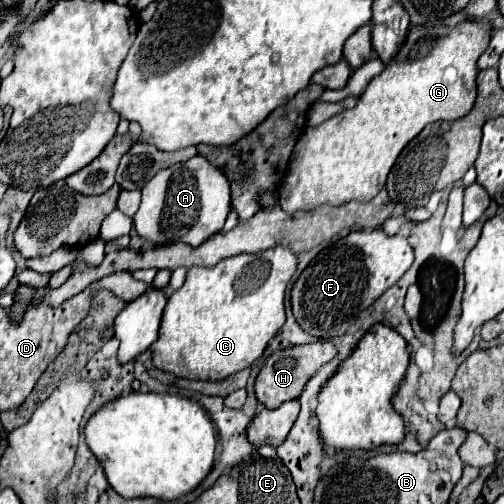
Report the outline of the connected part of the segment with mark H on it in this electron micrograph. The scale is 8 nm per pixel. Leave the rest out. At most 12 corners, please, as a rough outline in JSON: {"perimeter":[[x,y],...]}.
{"perimeter":[[328,340],[274,352],[256,398],[278,408],[332,358]]}

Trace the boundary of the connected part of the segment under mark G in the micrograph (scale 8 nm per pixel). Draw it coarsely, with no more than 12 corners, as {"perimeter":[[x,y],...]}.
{"perimeter":[[416,24],[352,110],[306,126],[284,212],[368,202],[476,100],[492,26]]}

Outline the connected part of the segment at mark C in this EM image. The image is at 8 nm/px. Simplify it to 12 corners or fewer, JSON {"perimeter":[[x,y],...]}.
{"perimeter":[[296,256],[194,266],[164,308],[154,366],[214,382],[286,322]]}

